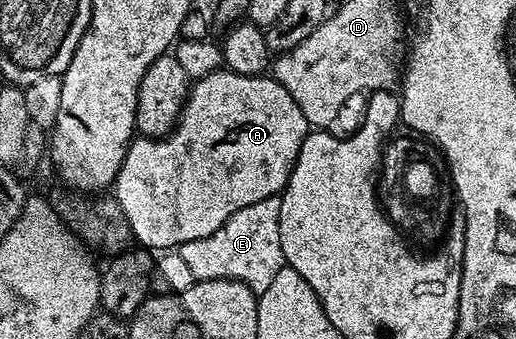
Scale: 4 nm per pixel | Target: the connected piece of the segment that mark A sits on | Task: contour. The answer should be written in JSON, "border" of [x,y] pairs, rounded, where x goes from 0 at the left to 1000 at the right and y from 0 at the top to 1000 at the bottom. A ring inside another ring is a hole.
{"border":[[[442,204],[413,209],[391,233],[380,236],[368,254],[366,283],[359,292],[359,316],[351,324],[351,342],[345,345],[343,363],[326,398],[308,410],[266,404],[250,425],[246,451],[238,463],[238,487],[231,499],[227,528],[215,555],[217,584],[227,590],[231,617],[238,617],[256,702],[264,714],[267,705],[273,714],[267,720],[275,732],[297,746],[347,735],[362,711],[386,711],[386,699],[409,699],[409,687],[417,687],[417,676],[424,676],[424,664],[432,664],[440,652],[440,640],[463,628],[463,617],[479,617],[479,605],[494,605],[494,593],[510,593],[527,575],[543,578],[560,543],[560,513],[566,510],[570,487],[576,484],[579,440],[587,428],[587,416],[599,401],[601,383],[595,345],[587,345],[579,310],[572,310],[572,286],[564,286],[564,274],[556,274],[556,263],[548,263],[548,251],[541,251],[537,233],[519,218],[457,221],[453,209]]]}

